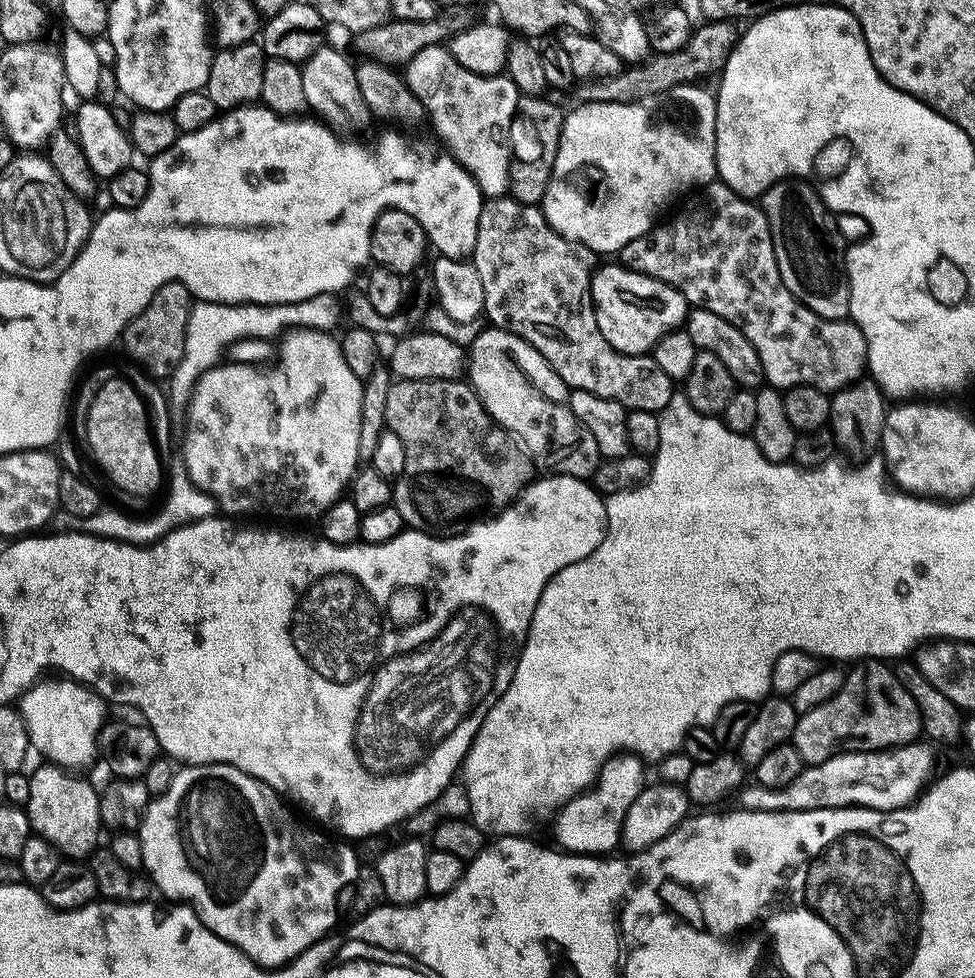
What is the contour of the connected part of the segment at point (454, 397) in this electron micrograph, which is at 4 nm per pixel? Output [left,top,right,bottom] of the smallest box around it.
[385,379,534,533]

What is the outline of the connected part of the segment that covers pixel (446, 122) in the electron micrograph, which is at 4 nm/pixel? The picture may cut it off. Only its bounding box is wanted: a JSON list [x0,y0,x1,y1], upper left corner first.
[403,44,521,198]

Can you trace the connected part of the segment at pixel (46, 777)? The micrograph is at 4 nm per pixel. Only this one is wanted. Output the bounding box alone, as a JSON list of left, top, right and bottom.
[26,762,101,861]

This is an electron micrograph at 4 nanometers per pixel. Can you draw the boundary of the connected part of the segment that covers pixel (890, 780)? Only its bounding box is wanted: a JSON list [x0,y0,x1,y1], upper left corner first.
[739,742,932,812]

